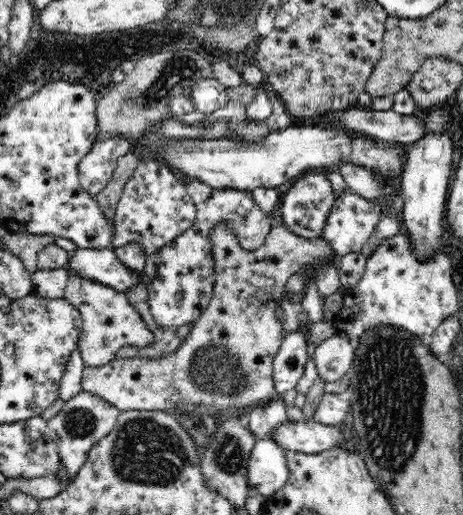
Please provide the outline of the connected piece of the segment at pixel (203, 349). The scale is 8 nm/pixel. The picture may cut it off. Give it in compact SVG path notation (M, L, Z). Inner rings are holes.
M223 222L216 226L210 234L209 240L211 240L212 255L214 258L214 291L213 296L209 300L205 311L198 317L198 321L193 324L191 331L187 338L182 341L182 344L170 354L163 354L160 358L129 358L129 359L115 359L112 363L102 366L85 366L82 375L82 388L83 391L92 393L99 396L101 399L107 401L108 404L114 405L119 408L120 411L131 410L157 410L165 411L167 409L180 409L181 411L187 411L187 413L196 413L201 415L206 413L207 415L213 415L219 411L227 411L227 409L241 409L241 407L247 407L247 405L253 405L253 403L263 404L270 400L277 398L277 393L273 383L273 361L275 355L277 355L278 349L284 339L283 323L277 318L277 307L280 307L280 299L283 293L286 292L286 285L288 279L293 273L299 273L305 271L305 267L311 267L313 270L318 269L323 265L331 262L331 259L339 260L339 257L335 250L331 248L331 245L325 243L323 238L305 238L301 237L285 227L273 227L263 245L260 245L258 249L253 251L246 251L241 248L241 244L237 241L235 236L236 229L229 224L223 224Z

